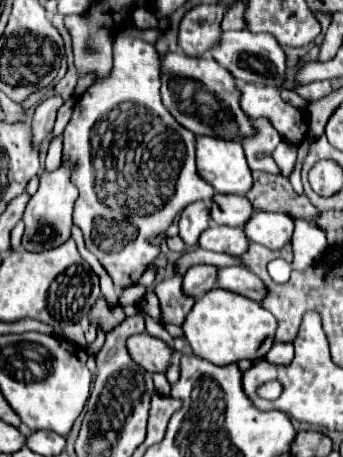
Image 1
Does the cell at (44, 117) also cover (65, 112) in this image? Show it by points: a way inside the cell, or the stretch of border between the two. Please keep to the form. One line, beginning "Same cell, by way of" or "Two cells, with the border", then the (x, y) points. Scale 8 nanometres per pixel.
Two cells, with the border (52, 132), (54, 129), (54, 125), (56, 123), (58, 111), (65, 101)

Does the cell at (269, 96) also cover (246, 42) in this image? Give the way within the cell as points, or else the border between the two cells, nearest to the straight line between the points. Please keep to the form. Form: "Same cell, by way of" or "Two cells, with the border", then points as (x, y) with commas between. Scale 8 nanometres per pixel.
Two cells, with the border (237, 80), (243, 81), (244, 83), (277, 87), (279, 90), (281, 90)

